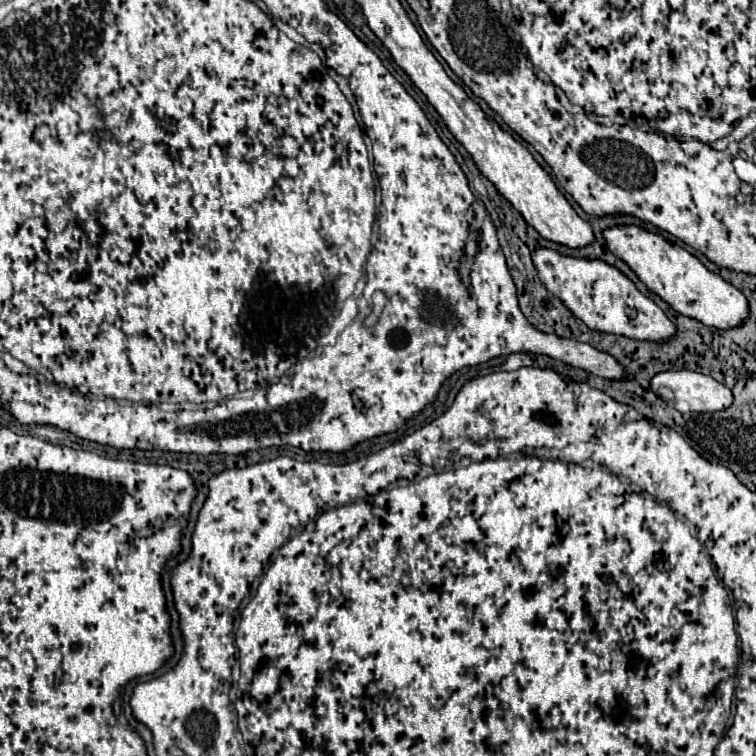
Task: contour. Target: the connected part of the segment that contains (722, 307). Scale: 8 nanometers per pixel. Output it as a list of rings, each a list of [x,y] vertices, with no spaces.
[[[615,226],[605,230],[603,236],[607,248],[637,274],[637,278],[647,286],[647,290],[663,298],[679,314],[719,330],[737,328],[749,318],[749,302],[743,292],[725,282],[719,274],[709,272],[685,248],[671,244],[663,236],[637,226]]]

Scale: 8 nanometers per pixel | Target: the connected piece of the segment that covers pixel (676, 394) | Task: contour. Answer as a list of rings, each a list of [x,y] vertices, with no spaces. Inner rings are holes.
[[[679,370],[653,376],[651,388],[679,412],[719,412],[733,404],[731,390],[711,376]]]

